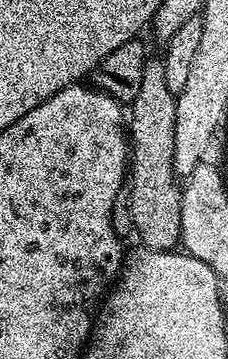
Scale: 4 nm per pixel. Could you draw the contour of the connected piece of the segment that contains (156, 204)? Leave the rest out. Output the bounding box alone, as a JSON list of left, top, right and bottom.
[127,56,181,252]

